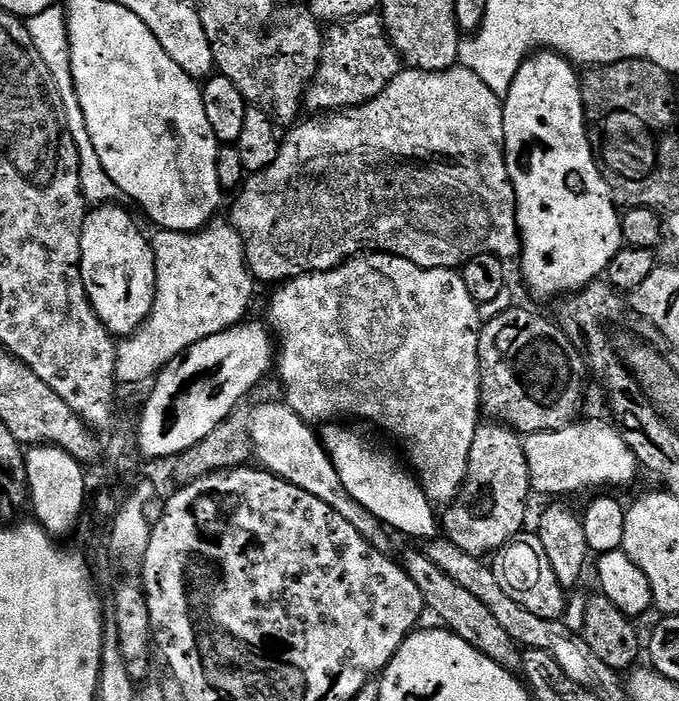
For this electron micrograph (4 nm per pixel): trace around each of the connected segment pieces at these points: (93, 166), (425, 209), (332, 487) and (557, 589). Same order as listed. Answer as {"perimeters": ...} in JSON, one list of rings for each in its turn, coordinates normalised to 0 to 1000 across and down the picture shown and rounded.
{"perimeters":[[[[93,10],[71,11],[62,20],[40,24],[41,47],[50,60],[50,71],[62,77],[62,88],[68,88],[68,100],[80,111],[80,123],[85,123],[85,134],[91,140],[91,151],[97,157],[100,178],[118,221],[118,270],[125,287],[135,294],[159,294],[178,284],[177,268],[150,243],[150,231],[144,225],[144,214],[138,214],[138,203],[133,203],[133,191],[127,185],[127,168],[121,163],[121,151],[115,146],[115,134],[109,123],[109,111],[103,91],[103,71],[100,70],[100,20]]],[[[605,94],[596,96],[588,103],[579,114],[568,123],[568,128],[563,128],[560,137],[552,137],[548,143],[541,143],[538,148],[529,148],[524,154],[511,155],[510,163],[480,163],[473,168],[454,168],[446,174],[437,175],[429,184],[426,194],[417,195],[412,213],[409,214],[409,225],[398,237],[392,237],[392,243],[367,250],[361,255],[356,267],[352,270],[353,281],[348,285],[348,292],[342,297],[342,310],[339,318],[343,325],[353,331],[353,338],[359,342],[359,365],[365,369],[365,384],[371,388],[373,395],[378,401],[383,399],[406,399],[405,402],[417,402],[429,399],[432,394],[446,394],[451,388],[483,388],[489,382],[495,382],[508,371],[515,371],[521,365],[542,362],[551,359],[567,359],[576,365],[591,365],[604,374],[610,374],[623,382],[663,382],[667,385],[676,384],[686,374],[692,374],[692,368],[698,368],[704,362],[728,362],[736,367],[738,371],[748,374],[751,368],[764,367],[767,357],[766,347],[766,324],[760,315],[760,278],[757,277],[757,265],[754,255],[748,247],[745,237],[745,225],[742,224],[742,150],[738,138],[732,137],[728,128],[722,128],[722,123],[716,123],[716,117],[710,117],[710,111],[704,111],[704,106],[698,106],[691,97],[673,94],[660,97],[654,103],[623,103],[619,97]]],[[[412,572],[412,575],[395,573],[383,578],[373,588],[368,602],[365,601],[365,612],[371,625],[373,649],[390,672],[398,672],[418,686],[473,712],[489,728],[502,733],[504,739],[508,739],[510,745],[521,750],[529,760],[533,760],[535,766],[558,787],[579,786],[573,765],[576,760],[570,749],[521,715],[521,710],[515,710],[514,700],[510,699],[504,682],[492,669],[490,656],[479,642],[473,623],[423,575]]],[[[773,756],[758,765],[745,779],[729,789],[725,812],[739,835],[739,842],[763,859],[763,864],[775,864],[781,876],[792,876],[792,882],[822,884],[832,876],[834,842],[822,830],[816,813],[810,809],[810,796],[804,796],[804,783],[798,780],[794,763]]]]}

